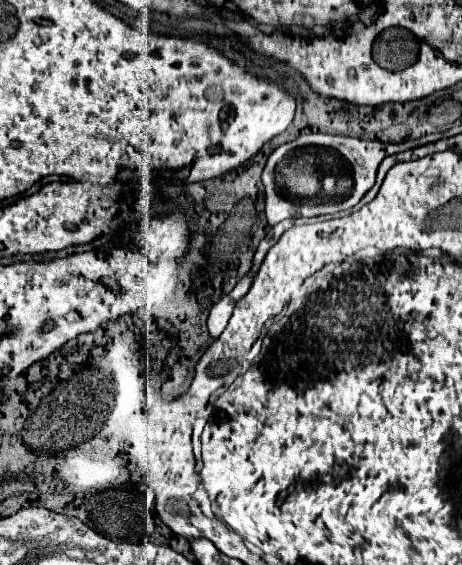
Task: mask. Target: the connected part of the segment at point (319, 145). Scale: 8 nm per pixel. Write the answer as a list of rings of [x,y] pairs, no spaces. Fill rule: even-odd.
[[[303,134],[279,148],[267,160],[263,170],[263,184],[265,184],[265,214],[271,226],[279,224],[285,218],[299,218],[299,216],[321,216],[321,214],[335,214],[339,210],[351,210],[367,190],[375,184],[377,168],[387,154],[403,152],[411,148],[409,142],[401,144],[385,144],[379,140],[359,140],[349,136],[331,136],[331,134]]]

